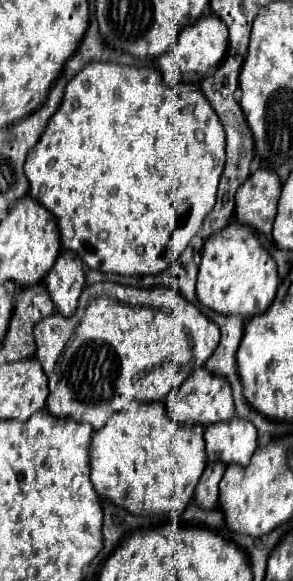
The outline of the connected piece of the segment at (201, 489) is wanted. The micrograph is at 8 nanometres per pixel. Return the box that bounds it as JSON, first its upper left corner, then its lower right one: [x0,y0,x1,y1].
[195,465,225,509]

